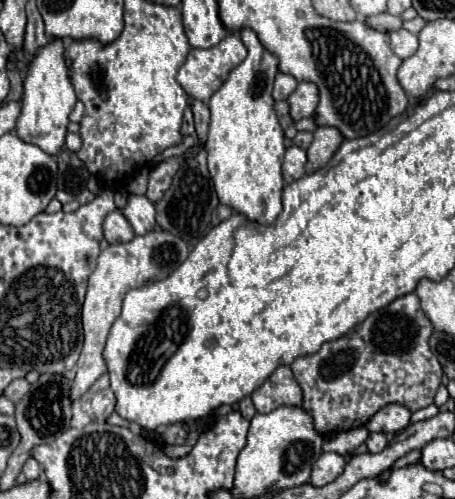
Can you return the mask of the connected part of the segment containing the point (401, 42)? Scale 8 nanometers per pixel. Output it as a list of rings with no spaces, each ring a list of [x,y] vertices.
[[[404,28],[394,30],[394,32],[390,32],[390,46],[392,46],[394,54],[404,60],[404,58],[408,58],[408,56],[412,56],[416,52],[418,36],[414,36],[412,32],[408,32]]]

